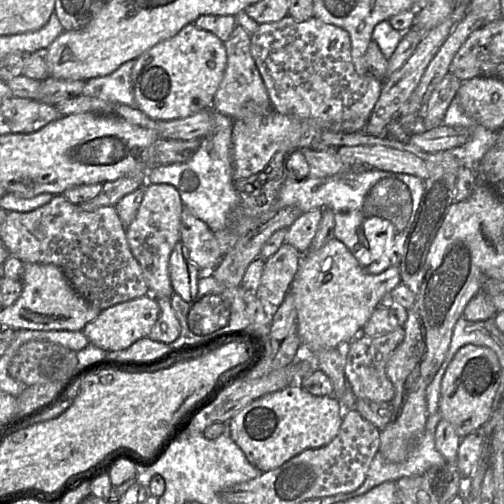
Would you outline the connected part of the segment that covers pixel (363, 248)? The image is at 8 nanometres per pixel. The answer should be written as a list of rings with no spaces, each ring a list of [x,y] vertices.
[[[351,166],[345,173],[326,178],[308,177],[297,181],[286,177],[279,199],[281,207],[298,207],[302,213],[331,209],[335,238],[349,249],[366,273],[377,275],[392,266],[399,266],[424,189],[425,180],[416,176],[369,166]]]

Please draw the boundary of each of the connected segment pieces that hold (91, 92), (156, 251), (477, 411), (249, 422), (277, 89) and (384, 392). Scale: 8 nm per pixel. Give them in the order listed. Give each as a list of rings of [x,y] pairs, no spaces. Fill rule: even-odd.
[[[136,59],[129,60],[109,75],[87,80],[81,95],[119,102],[137,108],[132,81],[135,62]]]
[[[146,184],[144,196],[134,220],[126,229],[126,238],[154,298],[171,298],[173,292],[169,275],[169,258],[180,241],[183,203],[178,191],[169,184]]]
[[[467,344],[454,355],[442,378],[439,410],[456,433],[464,438],[484,425],[490,417],[500,384],[501,366],[496,353],[485,346]]]
[[[292,384],[268,393],[240,410],[229,422],[230,435],[248,461],[262,472],[273,470],[306,449],[329,444],[342,424],[341,404],[332,396],[316,396]]]
[[[288,15],[280,21],[259,25],[251,35],[251,53],[274,110],[281,114],[331,124],[328,125],[330,132],[357,132],[364,129],[379,98],[383,83],[372,74],[359,75],[355,71],[347,31],[315,17],[298,22]]]
[[[397,328],[383,336],[369,337],[365,335],[350,343],[346,357],[345,374],[356,399],[378,403],[390,403],[392,401],[395,389],[387,376],[386,364],[394,350],[403,342],[404,337],[404,329]]]

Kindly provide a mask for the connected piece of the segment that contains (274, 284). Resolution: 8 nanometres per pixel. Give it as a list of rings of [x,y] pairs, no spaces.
[[[284,243],[280,249],[265,261],[260,285],[256,291],[270,315],[271,309],[281,306],[290,286],[300,270],[302,256],[295,247]]]

